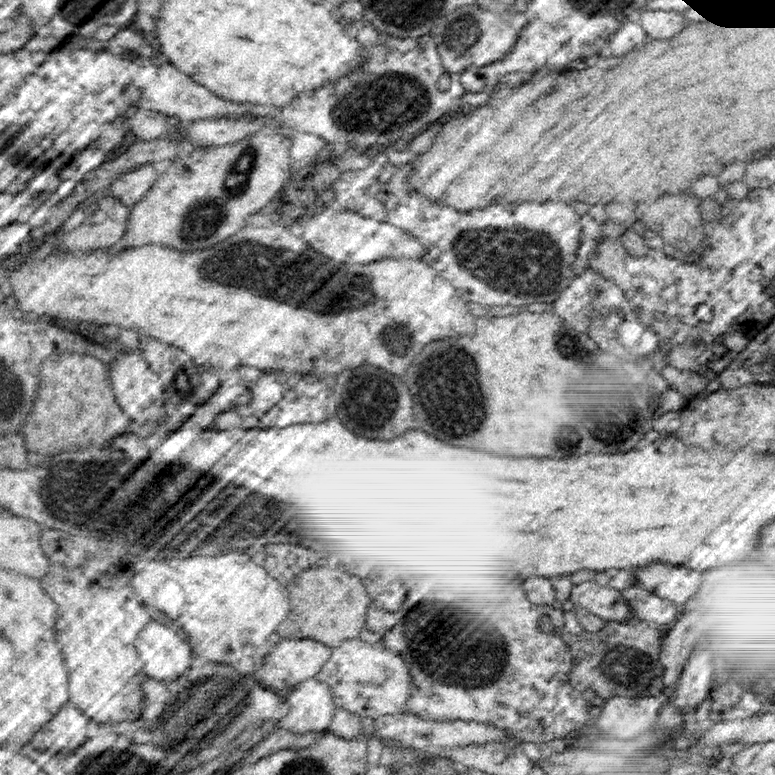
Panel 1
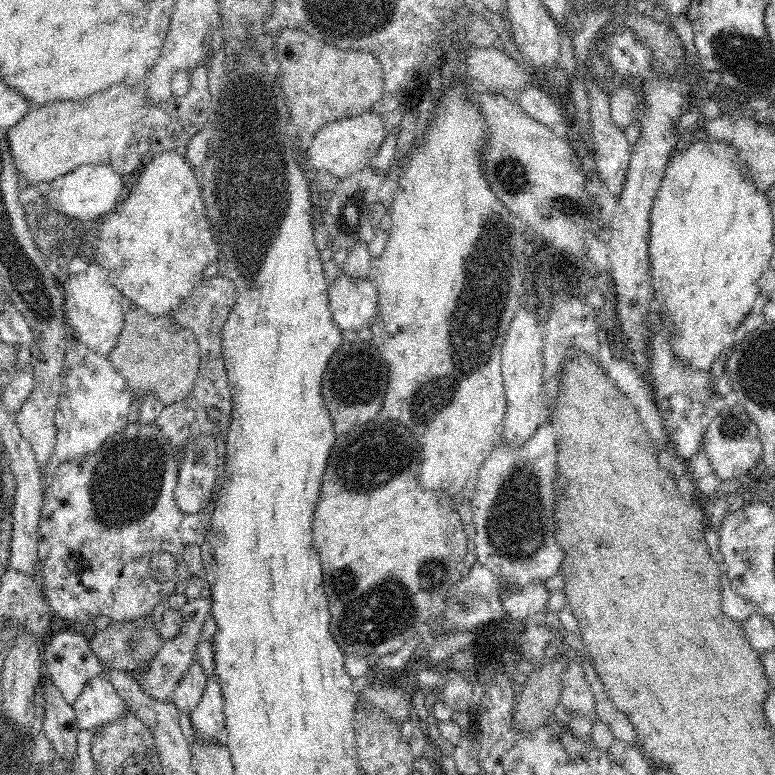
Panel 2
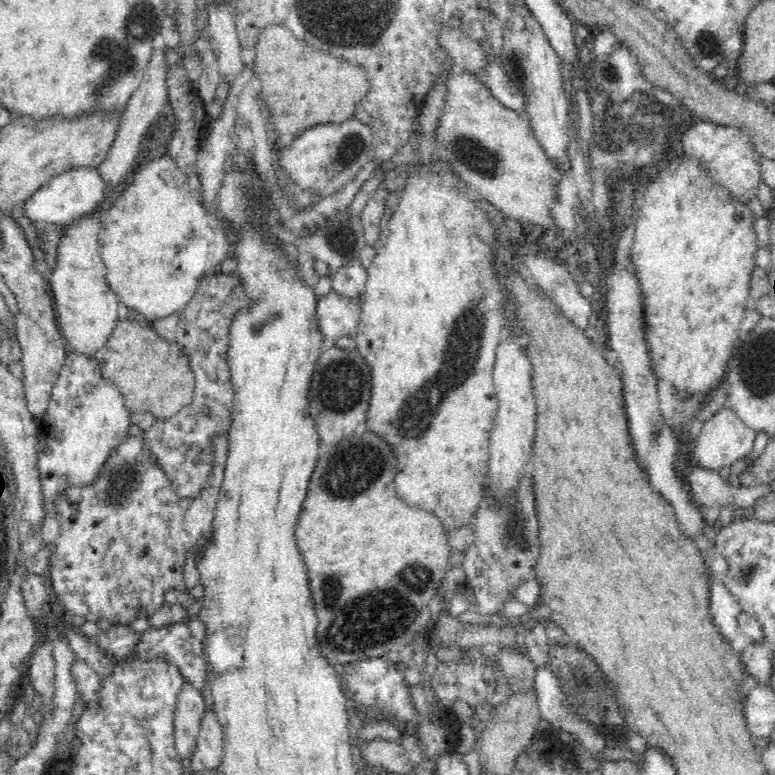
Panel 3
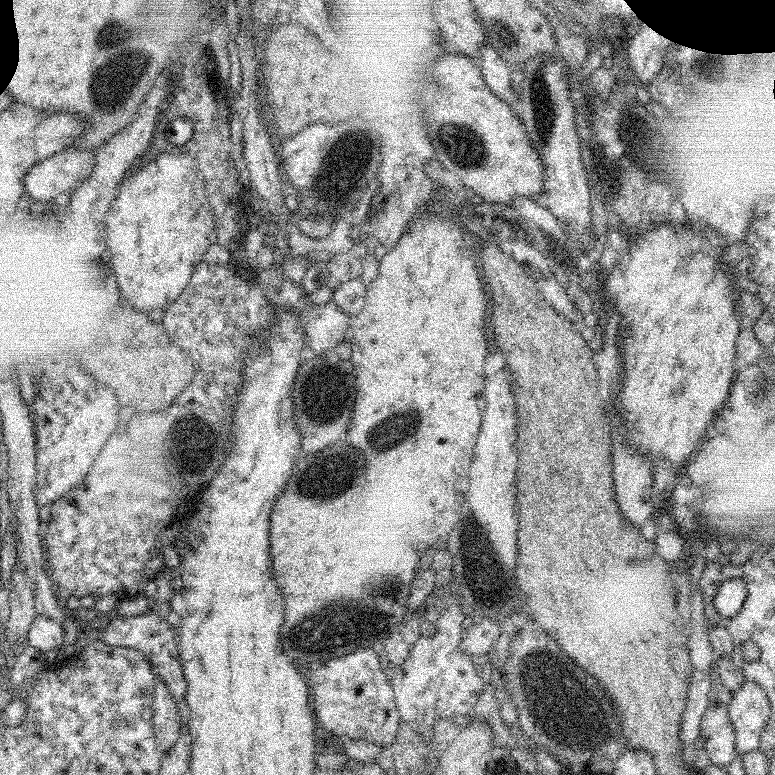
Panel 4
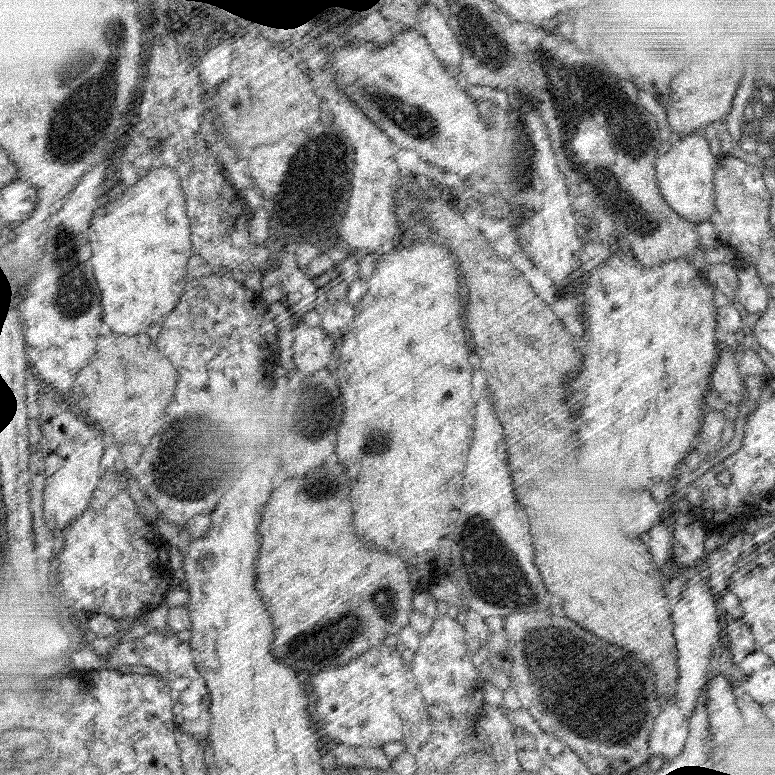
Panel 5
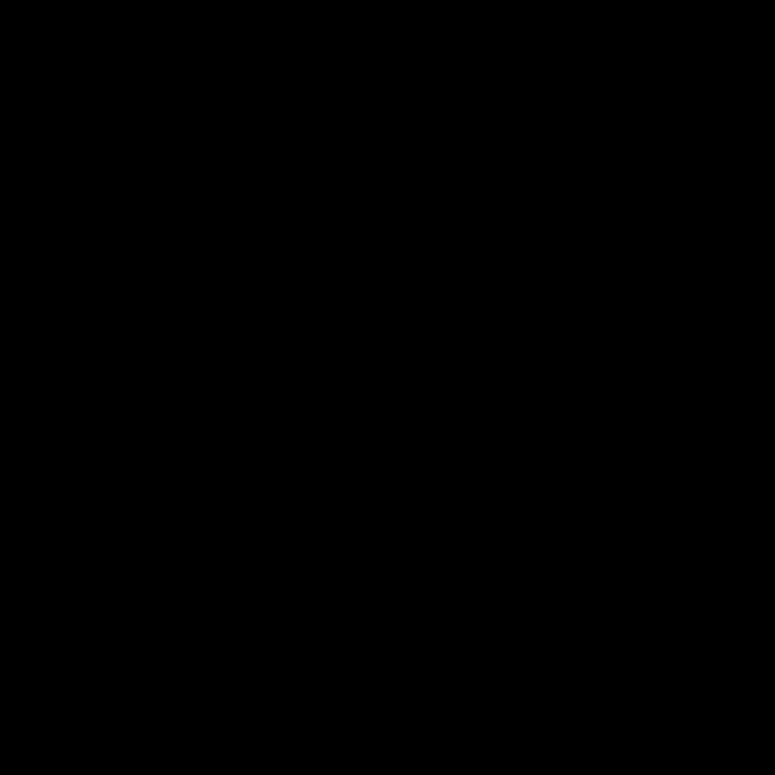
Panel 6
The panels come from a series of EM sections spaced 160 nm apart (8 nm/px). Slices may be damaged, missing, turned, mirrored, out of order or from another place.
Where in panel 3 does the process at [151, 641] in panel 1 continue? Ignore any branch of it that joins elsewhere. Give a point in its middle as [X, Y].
[62, 200]

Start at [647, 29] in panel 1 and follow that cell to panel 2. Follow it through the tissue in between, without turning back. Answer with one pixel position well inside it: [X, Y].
[760, 632]

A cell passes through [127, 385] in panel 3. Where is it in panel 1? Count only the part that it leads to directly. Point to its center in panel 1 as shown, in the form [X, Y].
[328, 605]

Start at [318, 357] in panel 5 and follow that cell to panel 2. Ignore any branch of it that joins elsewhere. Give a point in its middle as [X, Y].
[355, 304]

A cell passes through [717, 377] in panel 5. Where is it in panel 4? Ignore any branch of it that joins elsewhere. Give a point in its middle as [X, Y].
[755, 400]

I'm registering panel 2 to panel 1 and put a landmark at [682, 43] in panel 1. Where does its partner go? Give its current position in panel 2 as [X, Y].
[756, 652]

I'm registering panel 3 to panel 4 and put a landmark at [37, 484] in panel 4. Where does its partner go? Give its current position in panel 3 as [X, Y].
[45, 509]

